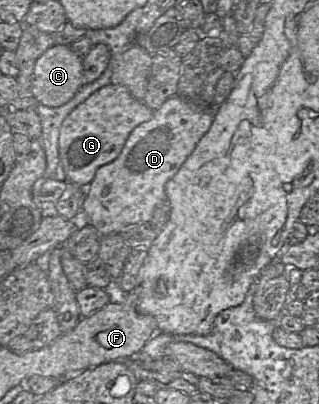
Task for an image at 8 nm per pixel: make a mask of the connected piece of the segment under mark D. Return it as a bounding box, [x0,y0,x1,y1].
[81,95,214,237]

